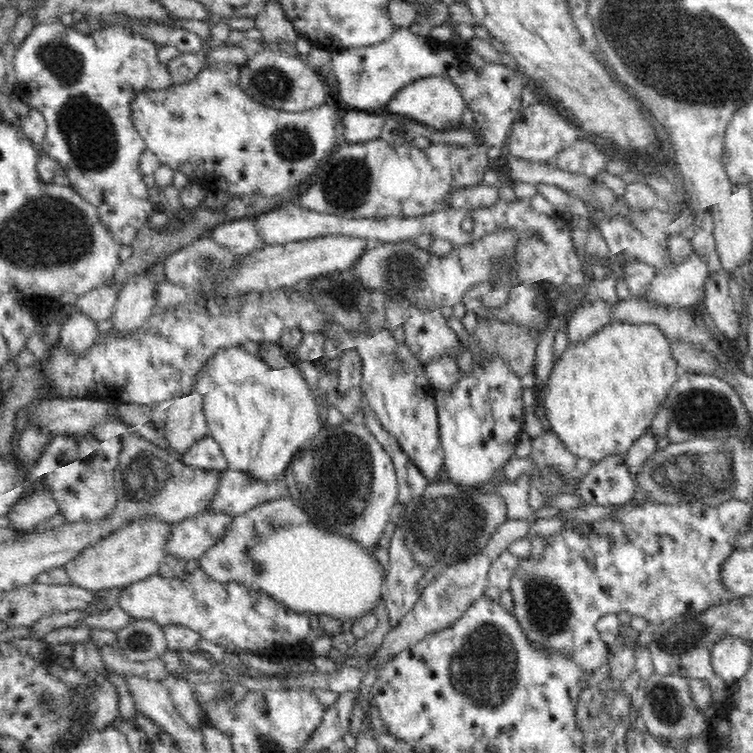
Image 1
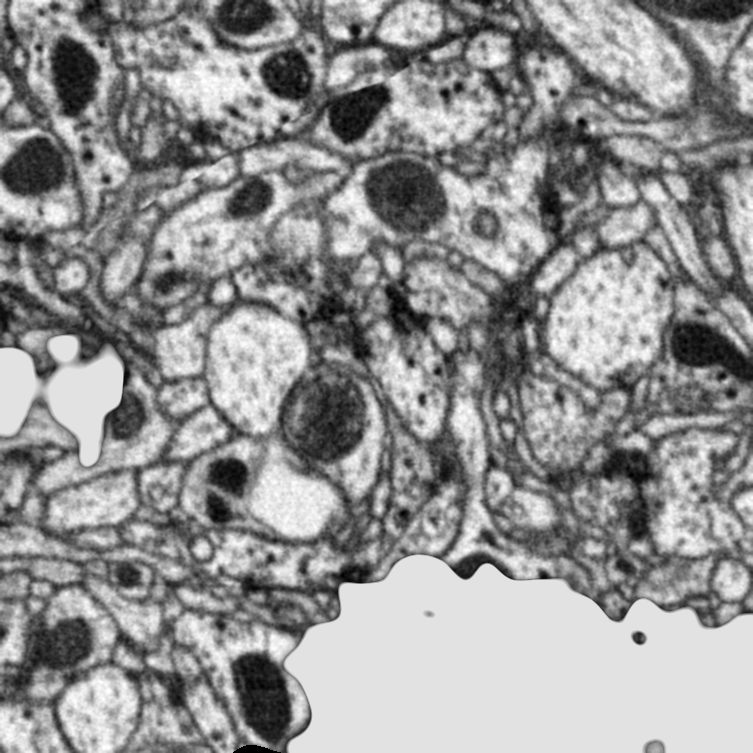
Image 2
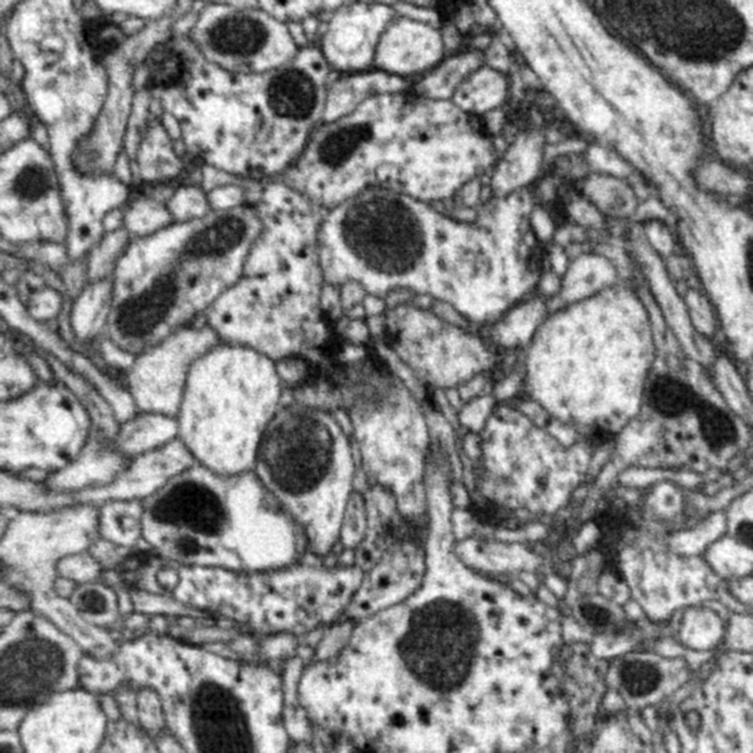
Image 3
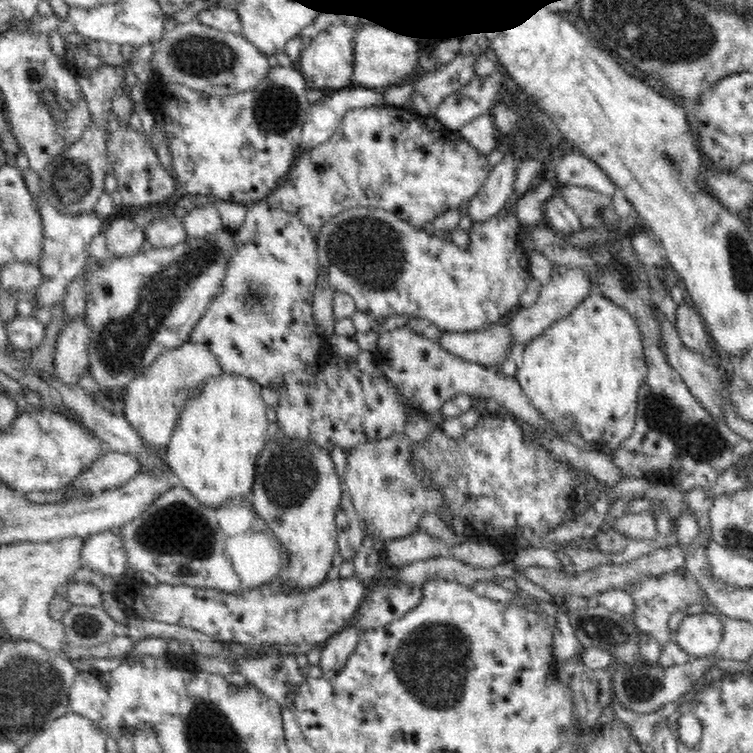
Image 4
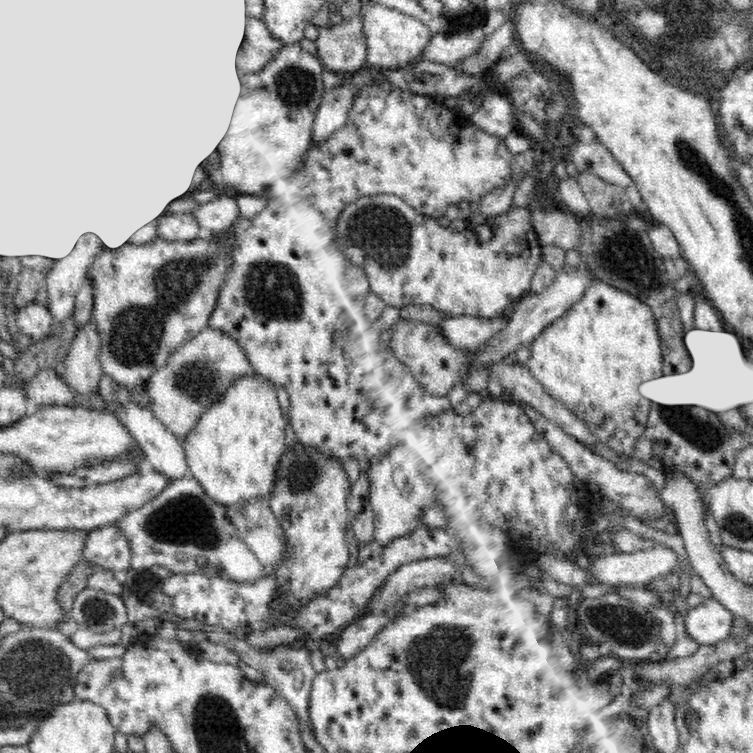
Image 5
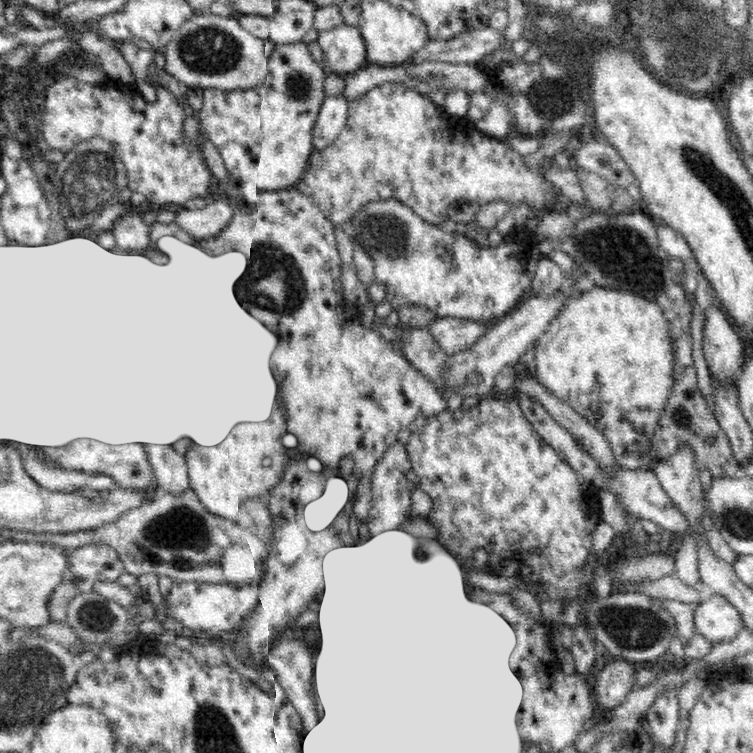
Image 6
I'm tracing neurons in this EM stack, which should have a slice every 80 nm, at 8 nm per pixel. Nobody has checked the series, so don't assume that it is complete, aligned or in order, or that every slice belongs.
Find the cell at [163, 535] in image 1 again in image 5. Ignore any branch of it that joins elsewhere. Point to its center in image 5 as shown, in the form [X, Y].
[23, 572]

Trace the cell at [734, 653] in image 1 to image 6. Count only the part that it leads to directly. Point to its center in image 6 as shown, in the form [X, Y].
[717, 618]

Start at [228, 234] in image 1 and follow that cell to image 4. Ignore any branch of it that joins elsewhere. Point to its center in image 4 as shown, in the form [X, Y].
[166, 232]

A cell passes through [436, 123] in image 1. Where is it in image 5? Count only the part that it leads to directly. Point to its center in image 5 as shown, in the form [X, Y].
[395, 40]

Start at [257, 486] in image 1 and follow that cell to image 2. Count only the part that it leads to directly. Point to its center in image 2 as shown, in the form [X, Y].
[207, 430]

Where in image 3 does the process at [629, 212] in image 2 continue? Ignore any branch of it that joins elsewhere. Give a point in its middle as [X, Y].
[588, 275]

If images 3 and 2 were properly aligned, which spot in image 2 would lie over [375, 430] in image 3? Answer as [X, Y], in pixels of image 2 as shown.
[404, 396]

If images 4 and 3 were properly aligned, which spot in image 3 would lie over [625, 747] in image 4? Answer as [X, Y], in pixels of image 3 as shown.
[629, 739]

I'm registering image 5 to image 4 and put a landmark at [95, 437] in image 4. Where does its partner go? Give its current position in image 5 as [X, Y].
[110, 421]

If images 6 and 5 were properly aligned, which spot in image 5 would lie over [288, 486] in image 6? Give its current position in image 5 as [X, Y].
[291, 500]

